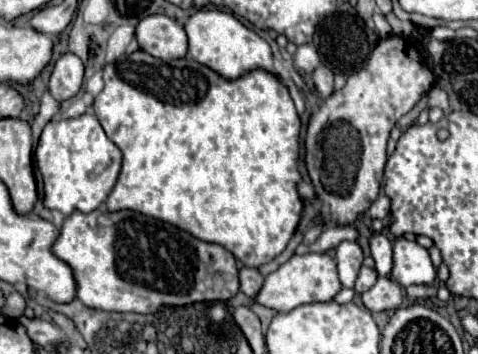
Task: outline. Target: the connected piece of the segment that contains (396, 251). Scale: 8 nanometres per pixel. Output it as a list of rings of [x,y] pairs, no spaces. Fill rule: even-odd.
[[[399,237],[393,245],[393,269],[391,279],[401,287],[409,285],[431,285],[437,271],[429,259],[427,249],[417,245],[413,239]]]

